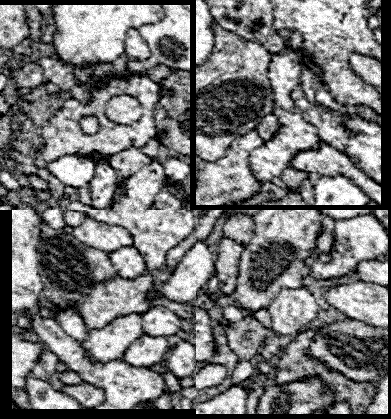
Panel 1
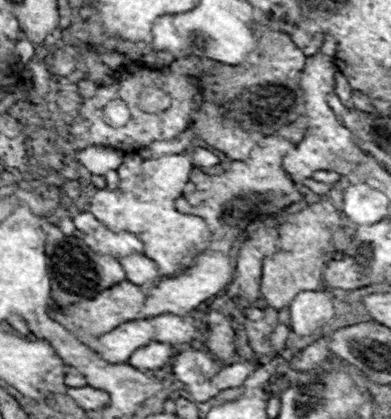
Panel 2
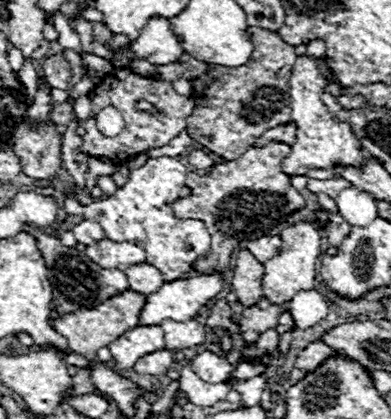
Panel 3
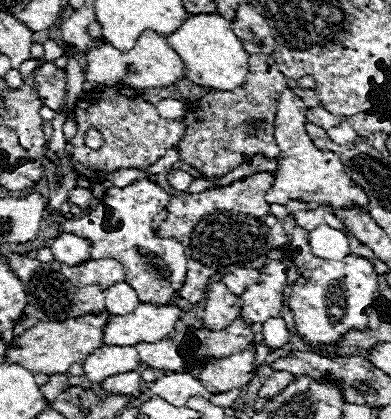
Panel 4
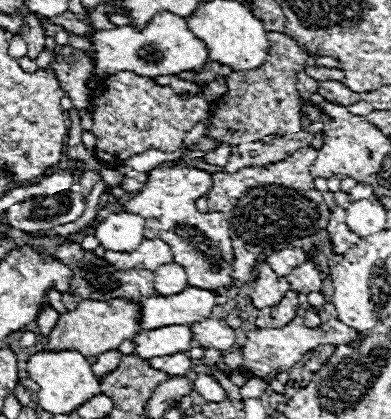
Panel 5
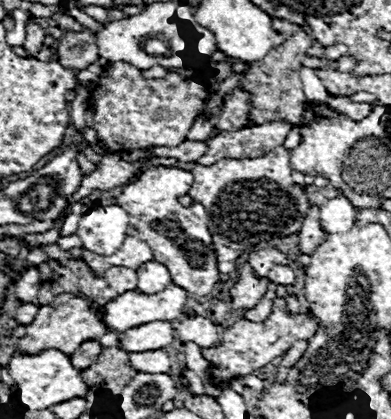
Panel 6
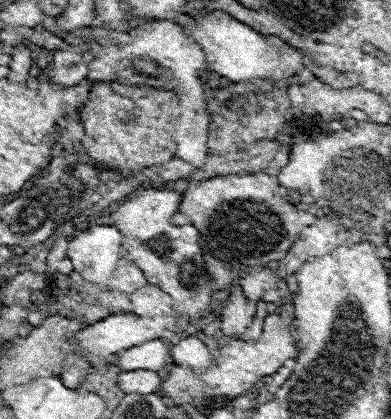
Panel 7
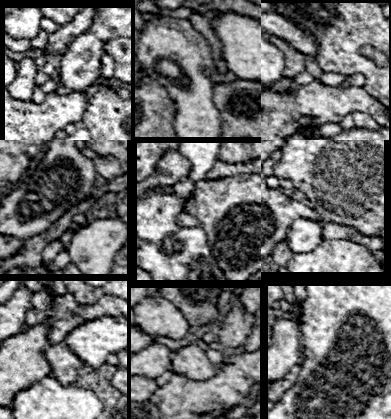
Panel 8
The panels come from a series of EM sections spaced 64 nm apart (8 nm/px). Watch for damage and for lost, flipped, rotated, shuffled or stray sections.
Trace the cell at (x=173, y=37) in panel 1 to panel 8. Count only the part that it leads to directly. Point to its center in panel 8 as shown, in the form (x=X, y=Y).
(x=251, y=51)

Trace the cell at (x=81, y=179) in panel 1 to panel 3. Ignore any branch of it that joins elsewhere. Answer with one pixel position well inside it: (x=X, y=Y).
(x=98, y=167)

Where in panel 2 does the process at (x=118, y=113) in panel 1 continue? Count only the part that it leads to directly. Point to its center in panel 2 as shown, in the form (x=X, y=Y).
(x=152, y=101)

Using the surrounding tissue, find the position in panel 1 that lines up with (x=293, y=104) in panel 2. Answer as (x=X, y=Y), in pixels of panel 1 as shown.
(x=260, y=103)

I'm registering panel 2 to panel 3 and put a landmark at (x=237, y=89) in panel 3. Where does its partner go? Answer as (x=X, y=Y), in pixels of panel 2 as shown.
(x=246, y=87)

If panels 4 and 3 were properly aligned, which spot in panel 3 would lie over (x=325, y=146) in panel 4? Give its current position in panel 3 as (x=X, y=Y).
(x=341, y=116)

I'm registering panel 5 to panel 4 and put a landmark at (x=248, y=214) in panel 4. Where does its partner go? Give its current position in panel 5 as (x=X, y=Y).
(x=291, y=187)

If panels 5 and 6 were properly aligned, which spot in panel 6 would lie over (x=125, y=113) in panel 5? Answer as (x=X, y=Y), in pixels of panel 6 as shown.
(x=125, y=102)

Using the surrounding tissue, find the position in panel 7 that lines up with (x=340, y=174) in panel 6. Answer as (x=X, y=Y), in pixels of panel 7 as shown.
(x=329, y=191)

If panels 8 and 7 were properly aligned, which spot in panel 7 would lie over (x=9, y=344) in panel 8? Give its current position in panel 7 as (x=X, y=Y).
(x=13, y=345)

